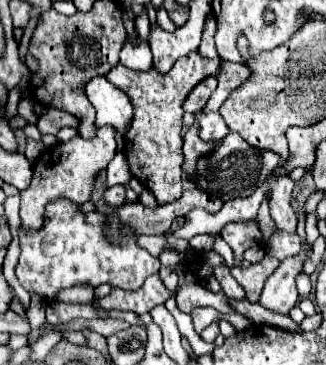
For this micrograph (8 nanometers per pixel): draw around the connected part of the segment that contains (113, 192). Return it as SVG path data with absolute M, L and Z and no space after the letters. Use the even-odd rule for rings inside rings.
M123 184L111 186L111 188L105 192L105 202L107 202L109 206L121 206L121 204L125 204L125 190L127 190L127 186L123 186Z

